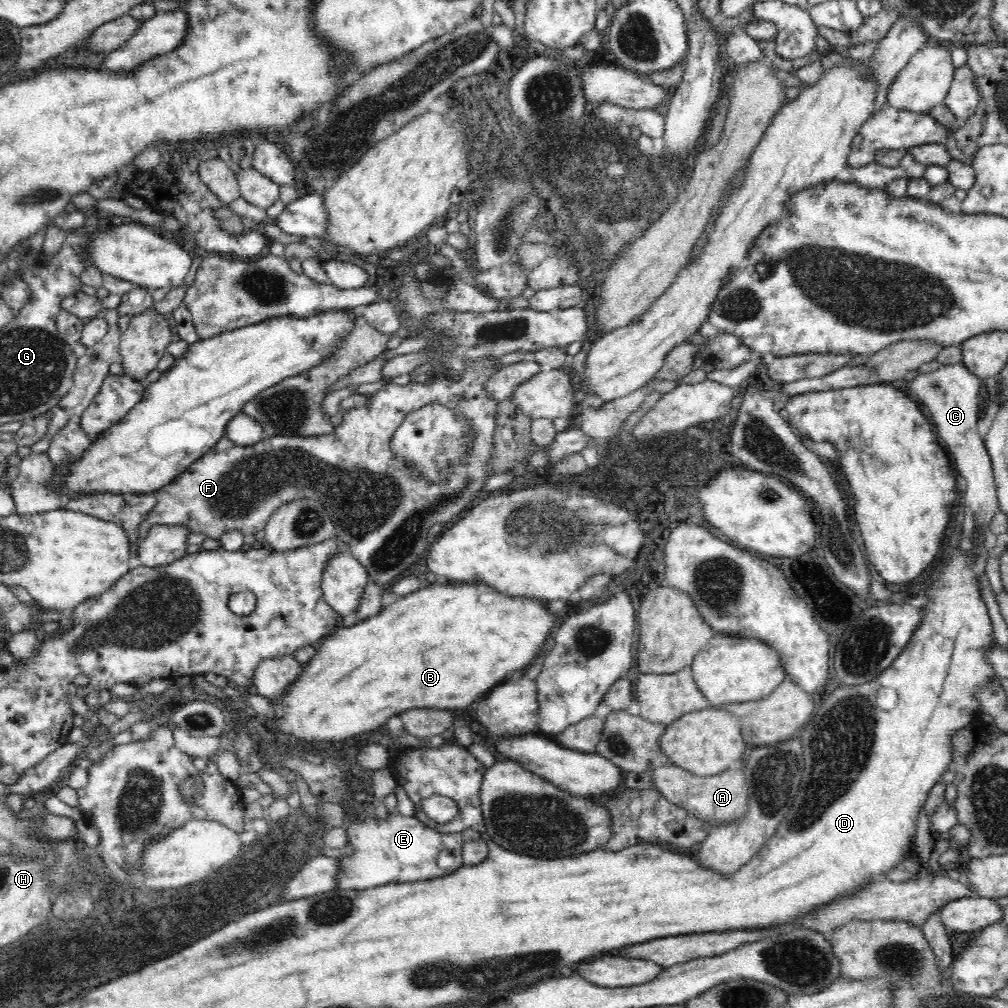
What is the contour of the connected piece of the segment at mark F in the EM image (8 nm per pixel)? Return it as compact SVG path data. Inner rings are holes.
M496 357L480 359L479 361L470 361L469 363L466 361L464 372L460 377L454 379L450 376L434 375L429 385L426 382L411 382L405 386L401 386L396 383L388 382L382 386L382 389L378 390L376 394L366 396L368 402L367 406L364 406L364 408L355 408L351 406L351 409L344 414L342 423L335 428L333 434L320 437L272 436L271 438L263 439L261 442L254 444L254 446L236 446L228 438L223 437L216 446L208 450L209 452L204 454L199 460L196 460L196 462L194 462L183 474L180 474L174 481L170 482L170 484L162 486L162 488L153 493L157 500L156 506L153 506L152 510L146 514L146 518L142 520L142 524L140 524L141 526L139 527L140 535L143 539L152 526L160 524L186 527L190 533L204 534L210 539L216 540L224 533L228 532L228 530L240 531L244 537L251 534L256 535L259 531L265 530L268 518L270 518L282 504L286 504L286 502L290 502L290 500L300 500L300 498L313 498L321 502L330 515L335 526L334 538L348 545L348 552L356 557L356 560L358 560L363 568L368 571L369 579L376 581L376 583L380 585L386 584L393 578L396 578L396 576L400 576L402 572L404 573L408 570L413 562L417 562L420 558L424 557L431 543L431 540L427 536L428 528L434 526L434 524L438 524L438 522L448 527L455 522L456 516L458 516L458 514L460 515L460 512L462 512L476 496L483 494L482 488L484 486L484 481L490 476L490 460L492 460L494 432L497 426L496 412L499 408L499 402L489 396L489 391L484 387L484 382L488 382L490 376L494 376L494 374L500 370L500 368L496 367L496 362L498 362ZM426 404L444 404L447 408L459 412L459 414L467 420L469 426L471 426L475 433L472 449L468 452L469 456L462 465L449 469L449 474L451 474L451 476L446 482L431 482L431 480L424 480L420 477L420 473L412 471L404 461L396 459L391 451L392 436L396 434L396 430L398 430L402 422L406 420L406 415L410 414L410 412L414 412L414 410L420 410L420 408L426 406Z

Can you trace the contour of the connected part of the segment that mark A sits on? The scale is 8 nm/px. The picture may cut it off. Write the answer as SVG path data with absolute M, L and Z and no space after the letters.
M674 764L660 766L651 771L651 778L656 790L670 802L687 810L691 815L711 823L711 826L729 823L741 818L748 810L748 793L745 774L742 769L726 769L720 774L697 777L689 770Z

